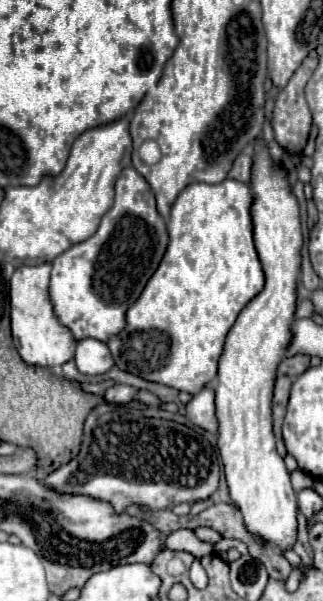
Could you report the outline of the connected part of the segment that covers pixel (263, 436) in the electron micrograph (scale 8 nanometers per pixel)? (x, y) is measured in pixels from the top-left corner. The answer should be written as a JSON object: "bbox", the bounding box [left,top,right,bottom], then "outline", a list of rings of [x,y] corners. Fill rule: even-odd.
{"bbox":[216,143,300,553],"outline":[[[264,143],[254,145],[252,183],[254,243],[264,267],[264,289],[242,309],[230,329],[224,353],[218,361],[216,417],[220,423],[218,451],[224,463],[224,477],[230,499],[244,517],[246,529],[270,543],[278,553],[292,549],[298,535],[298,505],[290,485],[290,473],[276,451],[272,433],[272,389],[276,367],[290,343],[290,323],[296,309],[296,283],[300,273],[300,215],[298,201],[290,193],[286,171],[274,169]]]}

